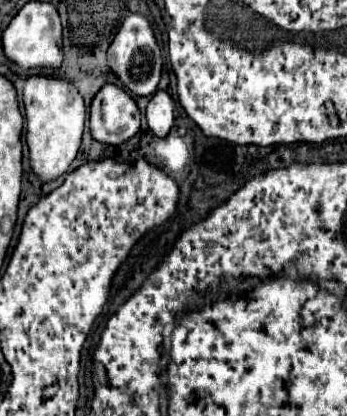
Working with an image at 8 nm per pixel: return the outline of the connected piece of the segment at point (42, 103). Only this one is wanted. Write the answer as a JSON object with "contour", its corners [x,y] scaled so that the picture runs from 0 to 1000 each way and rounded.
{"contour":[[[104,180],[86,185],[69,204],[69,262],[75,262],[75,344],[86,363],[92,416],[121,440],[144,440],[173,421],[184,421],[225,373],[248,291],[242,238],[231,233],[225,214],[207,200]]]}

